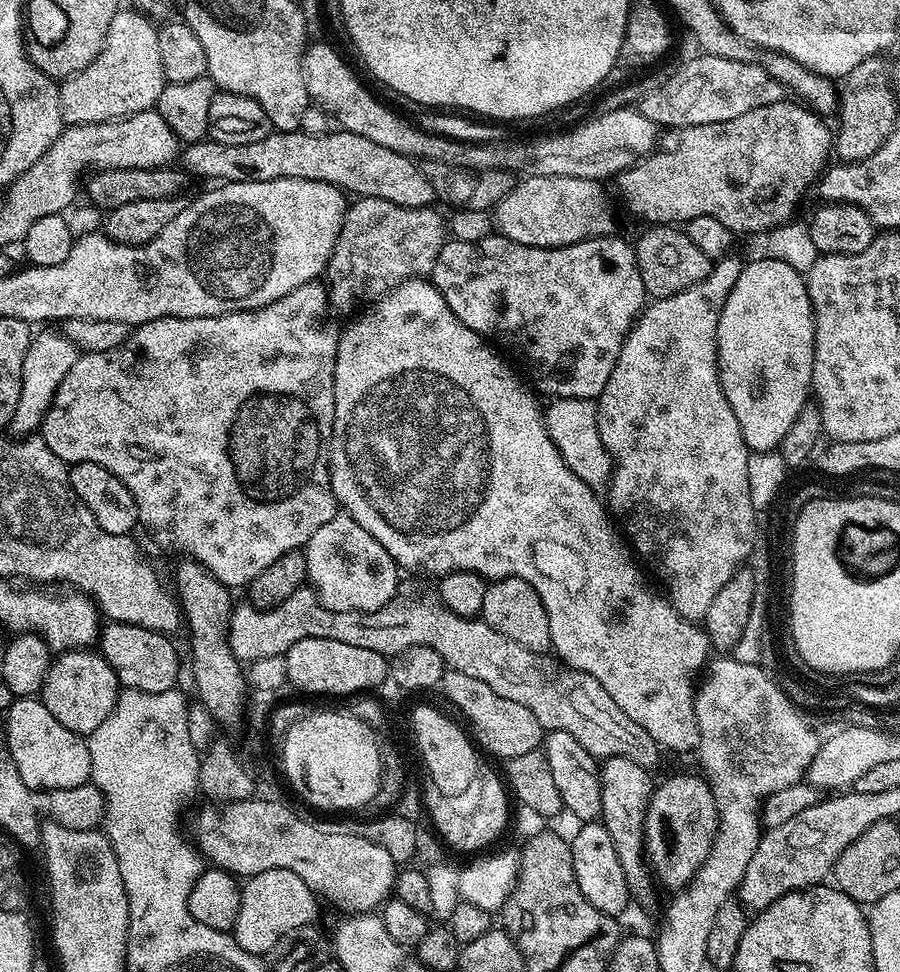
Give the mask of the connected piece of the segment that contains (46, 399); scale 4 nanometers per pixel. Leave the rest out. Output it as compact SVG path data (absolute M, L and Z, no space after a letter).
M44 330L33 335L22 362L22 390L19 392L18 406L15 407L9 424L13 435L24 438L33 435L39 429L52 405L58 386L76 361L77 355L77 345L66 339L61 331Z

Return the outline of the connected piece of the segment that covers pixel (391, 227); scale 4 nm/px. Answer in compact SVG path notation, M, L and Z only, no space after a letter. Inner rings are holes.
M369 196L359 197L355 203L344 214L342 230L326 269L329 305L340 312L353 311L352 313L369 302L379 300L390 286L401 284L404 280L427 277L438 258L441 246L446 243L446 220L435 212L435 207L403 208L394 202Z

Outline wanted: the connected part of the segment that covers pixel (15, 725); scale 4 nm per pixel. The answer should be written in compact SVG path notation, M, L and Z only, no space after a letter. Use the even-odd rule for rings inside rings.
M16 698L6 711L8 721L2 728L8 738L8 749L18 766L22 782L33 790L41 788L44 794L62 790L70 786L82 786L89 783L92 774L90 750L85 737L66 730L50 710L46 710L44 701L39 698Z

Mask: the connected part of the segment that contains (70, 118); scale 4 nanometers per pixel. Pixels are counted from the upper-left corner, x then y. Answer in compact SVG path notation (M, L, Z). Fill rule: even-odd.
M135 11L117 12L110 22L110 30L106 30L106 42L98 58L94 58L94 62L90 62L90 66L86 66L80 72L59 81L60 119L65 125L97 124L107 120L121 120L124 116L133 116L139 112L155 109L158 94L162 94L166 83L162 70L162 58L158 51L157 25L143 11Z

